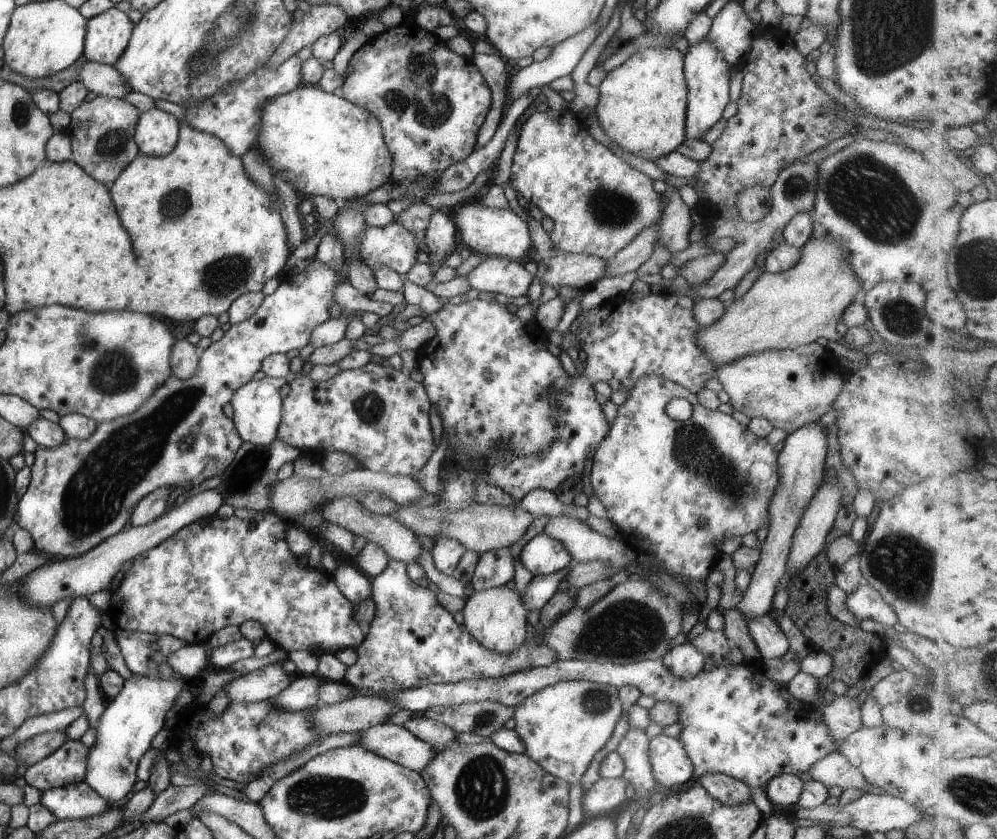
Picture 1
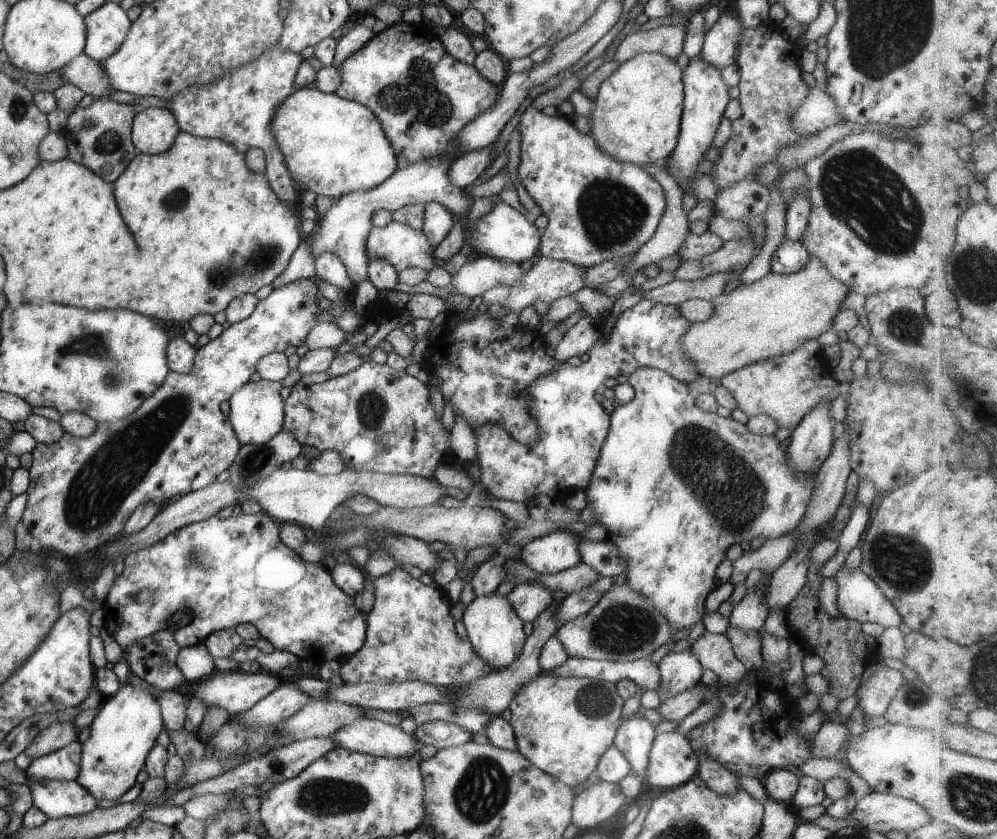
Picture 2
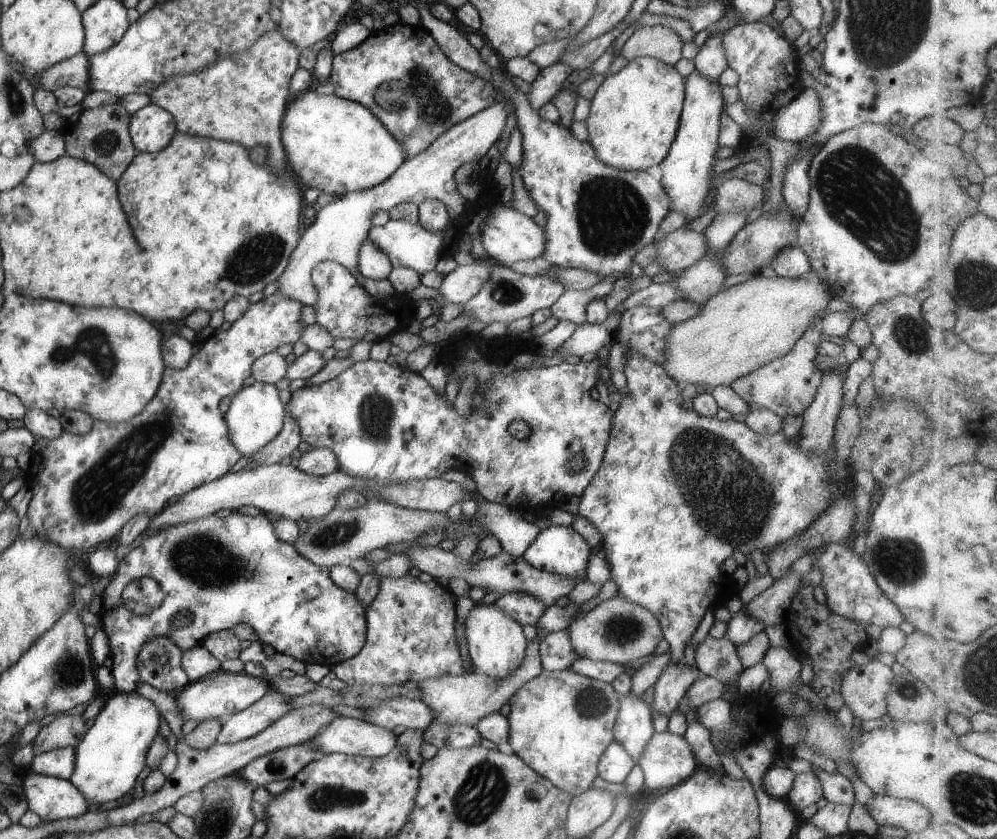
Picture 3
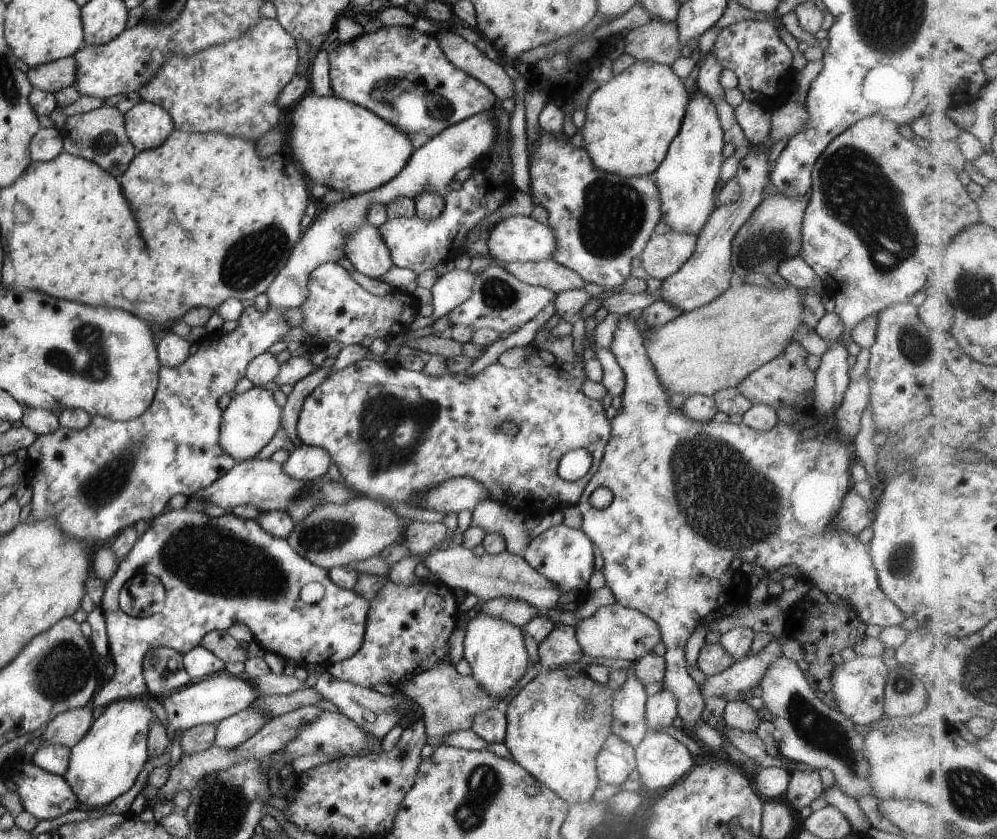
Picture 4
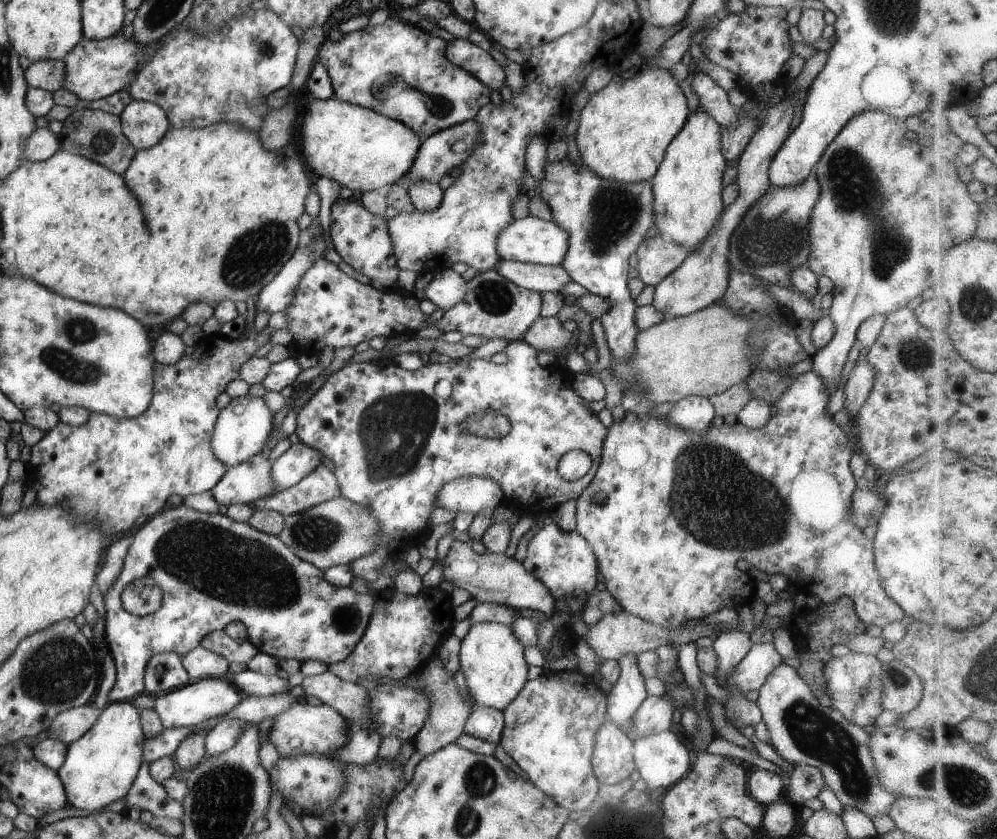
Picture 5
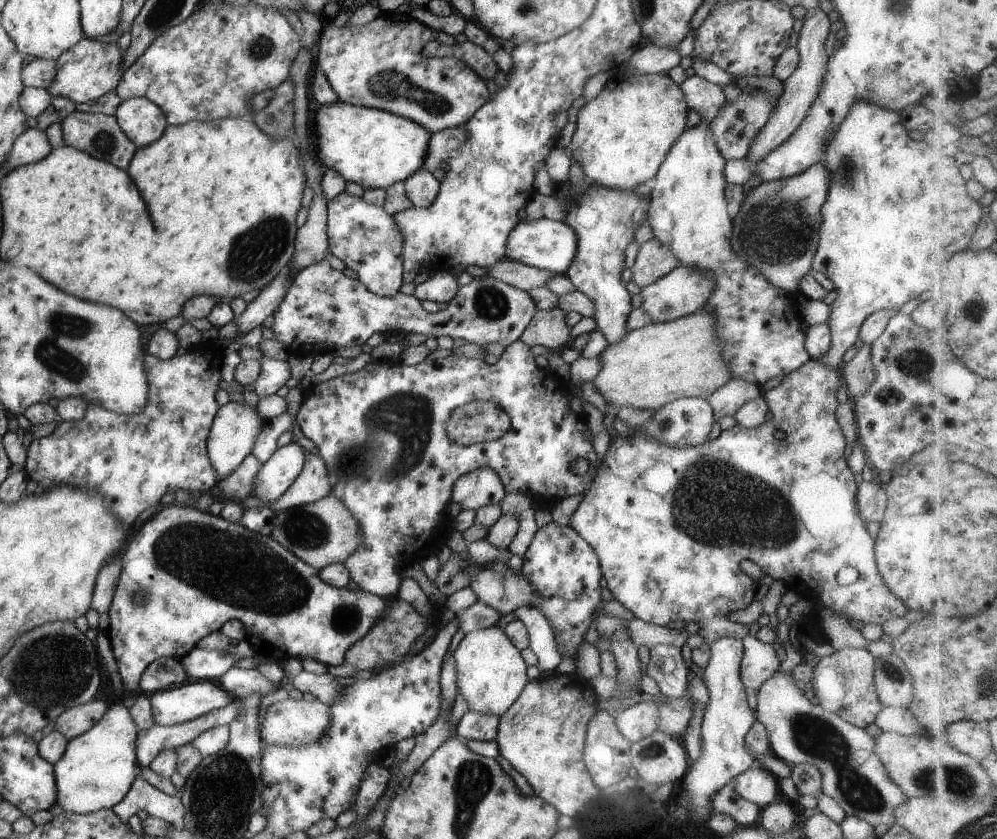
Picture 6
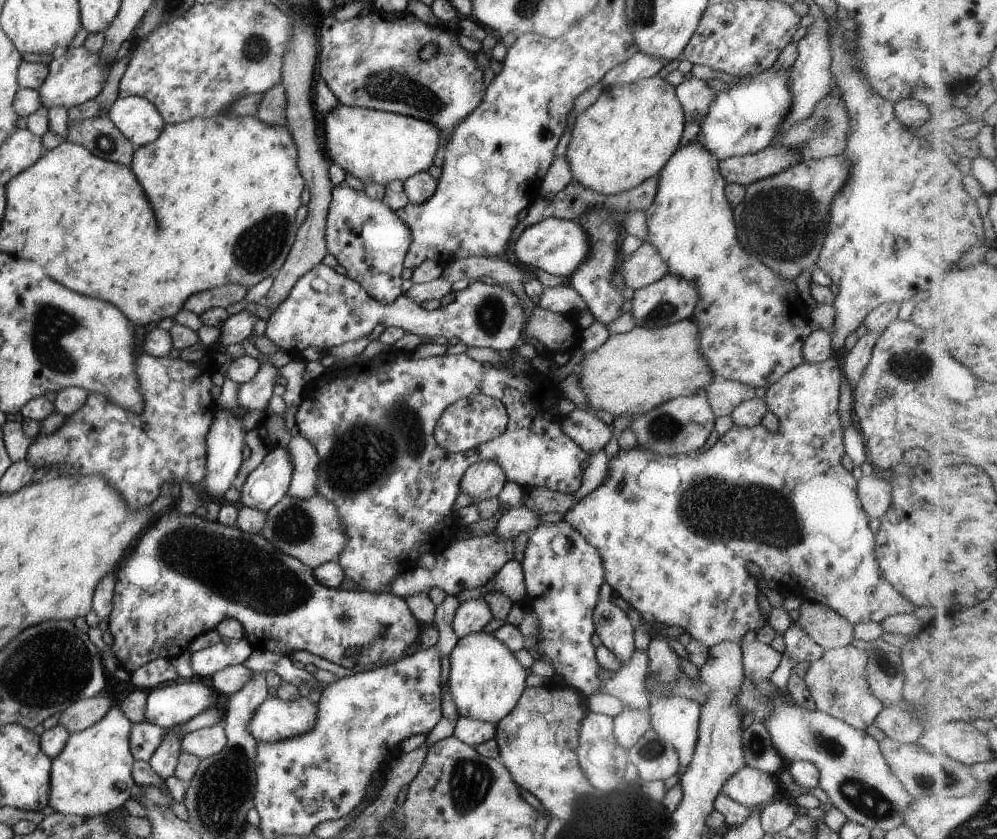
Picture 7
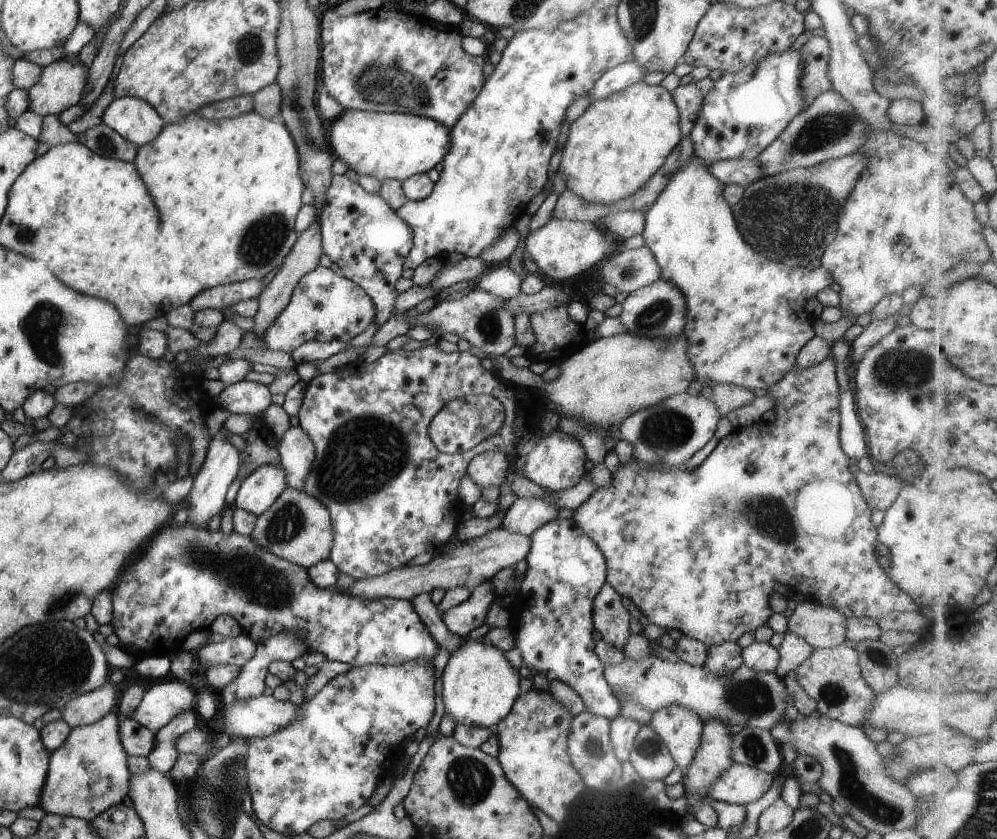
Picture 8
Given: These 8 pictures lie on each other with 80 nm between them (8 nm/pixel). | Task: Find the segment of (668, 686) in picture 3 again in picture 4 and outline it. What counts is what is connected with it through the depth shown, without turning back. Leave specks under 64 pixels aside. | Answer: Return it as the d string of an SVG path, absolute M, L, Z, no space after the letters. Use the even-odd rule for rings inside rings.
M661 685L655 694L647 697L644 719L649 732L670 724L676 715L676 702L673 693Z

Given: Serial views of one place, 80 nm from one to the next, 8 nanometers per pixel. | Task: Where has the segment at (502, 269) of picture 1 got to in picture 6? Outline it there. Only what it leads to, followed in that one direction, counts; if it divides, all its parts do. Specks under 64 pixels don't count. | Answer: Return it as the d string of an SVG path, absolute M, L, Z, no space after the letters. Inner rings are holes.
M448 268L435 270L431 278L415 284L412 296L420 302L427 300L438 304L448 303L459 290L455 276L451 276L449 271Z

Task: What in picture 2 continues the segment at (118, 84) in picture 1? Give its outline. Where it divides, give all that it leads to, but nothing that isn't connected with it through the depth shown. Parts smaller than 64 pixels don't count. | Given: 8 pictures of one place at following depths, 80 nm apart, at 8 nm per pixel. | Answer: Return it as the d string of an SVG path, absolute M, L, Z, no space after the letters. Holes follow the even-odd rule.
M85 53L76 56L57 72L61 74L64 84L73 84L84 94L90 94L95 99L110 95L114 91L101 65Z

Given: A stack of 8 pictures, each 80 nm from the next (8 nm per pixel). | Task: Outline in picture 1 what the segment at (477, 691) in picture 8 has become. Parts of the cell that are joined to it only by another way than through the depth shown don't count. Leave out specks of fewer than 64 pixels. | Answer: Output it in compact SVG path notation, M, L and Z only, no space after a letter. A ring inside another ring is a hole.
M505 585L473 591L464 598L462 615L469 634L487 650L508 653L525 643L526 606L516 591Z

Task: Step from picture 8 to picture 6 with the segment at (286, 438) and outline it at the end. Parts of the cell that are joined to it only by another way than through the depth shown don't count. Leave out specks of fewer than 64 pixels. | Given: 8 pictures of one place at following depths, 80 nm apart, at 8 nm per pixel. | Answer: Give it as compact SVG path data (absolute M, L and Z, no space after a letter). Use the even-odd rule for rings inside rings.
M306 451L303 454L305 464L301 472L295 476L295 481L291 482L287 491L269 504L271 511L283 510L289 506L302 506L330 494L331 484L327 480L327 472L321 458Z

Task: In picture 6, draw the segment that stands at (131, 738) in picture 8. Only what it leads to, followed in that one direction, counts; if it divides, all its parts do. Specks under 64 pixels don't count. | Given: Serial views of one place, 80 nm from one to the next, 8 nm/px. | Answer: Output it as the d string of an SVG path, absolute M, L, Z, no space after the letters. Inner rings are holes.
M232 699L222 708L211 710L189 722L174 726L151 724L147 730L137 730L134 751L136 762L140 766L148 766L161 750L177 749L205 730L229 724L237 716L237 712L239 712L239 702L237 699Z

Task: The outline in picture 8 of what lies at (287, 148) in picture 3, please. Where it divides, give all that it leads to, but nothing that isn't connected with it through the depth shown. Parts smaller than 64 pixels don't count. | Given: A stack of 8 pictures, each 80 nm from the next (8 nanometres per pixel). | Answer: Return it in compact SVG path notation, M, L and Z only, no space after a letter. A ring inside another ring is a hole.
M342 109L330 122L329 141L330 148L335 158L341 158L349 169L357 175L369 175L380 180L395 179L404 181L411 175L425 173L433 168L437 162L443 160L449 148L449 129L433 119L420 117L411 113L380 113L373 111L360 111Z

